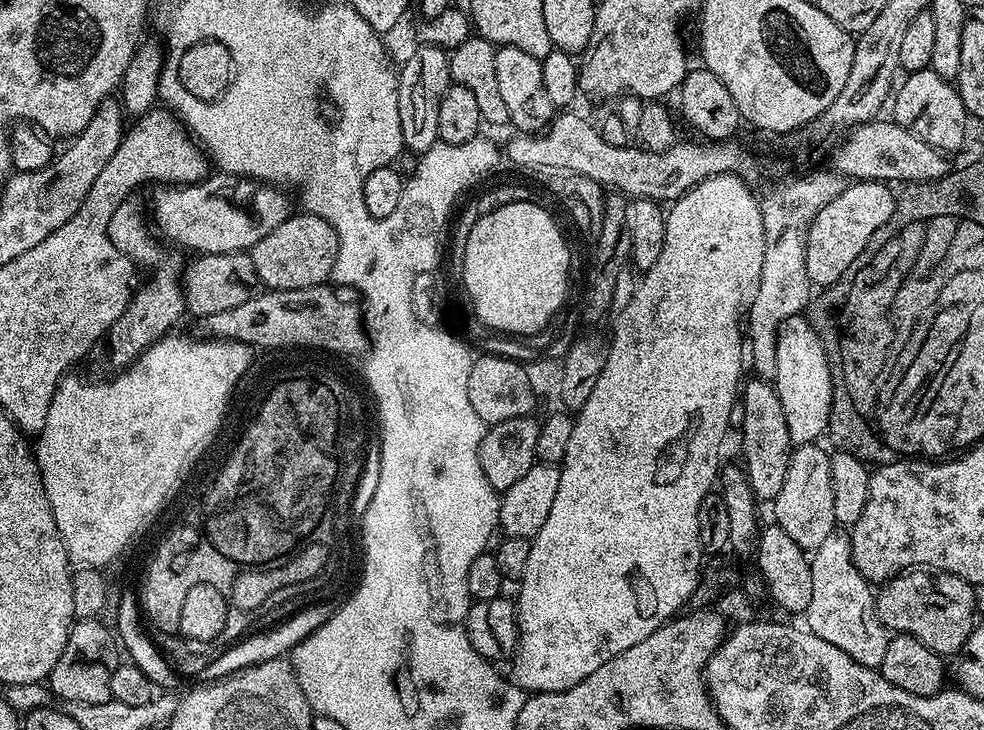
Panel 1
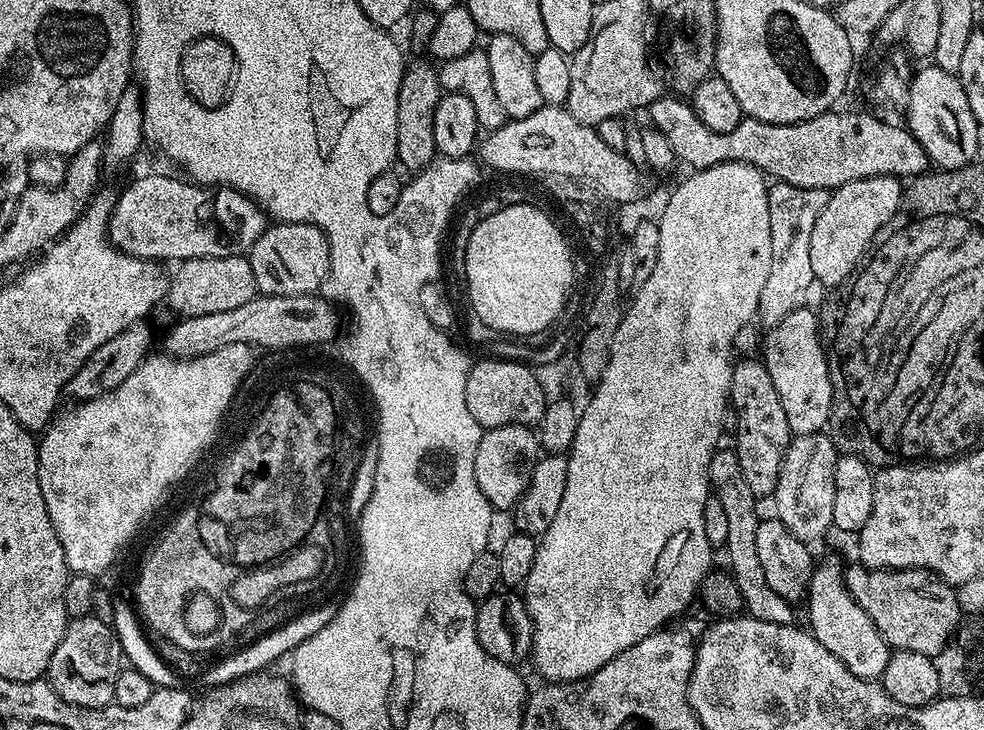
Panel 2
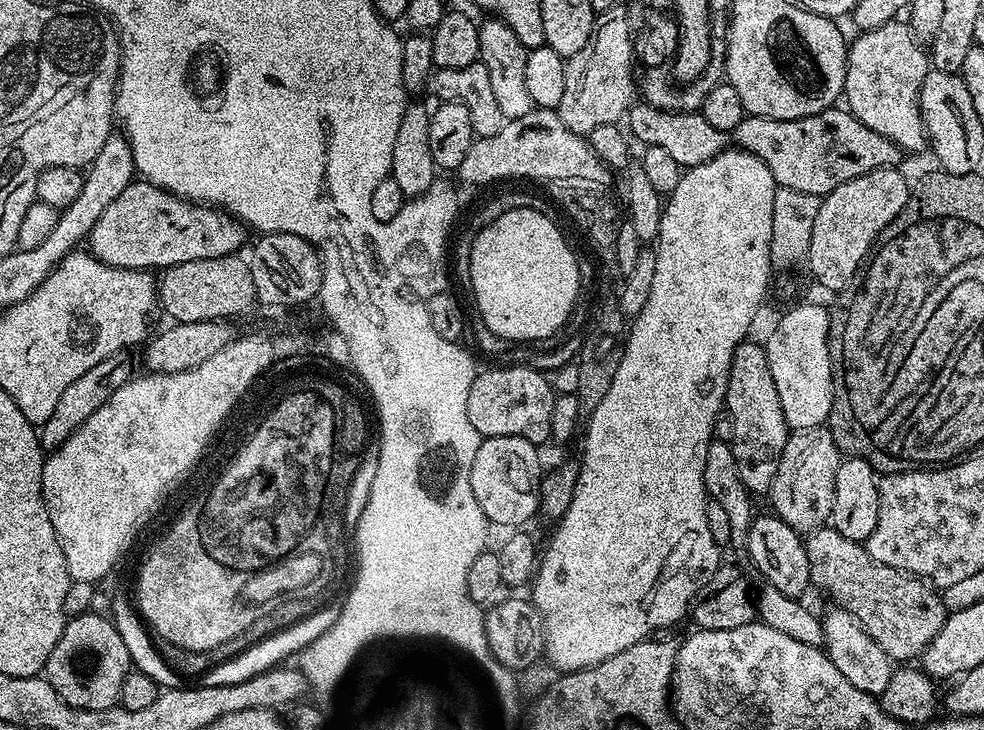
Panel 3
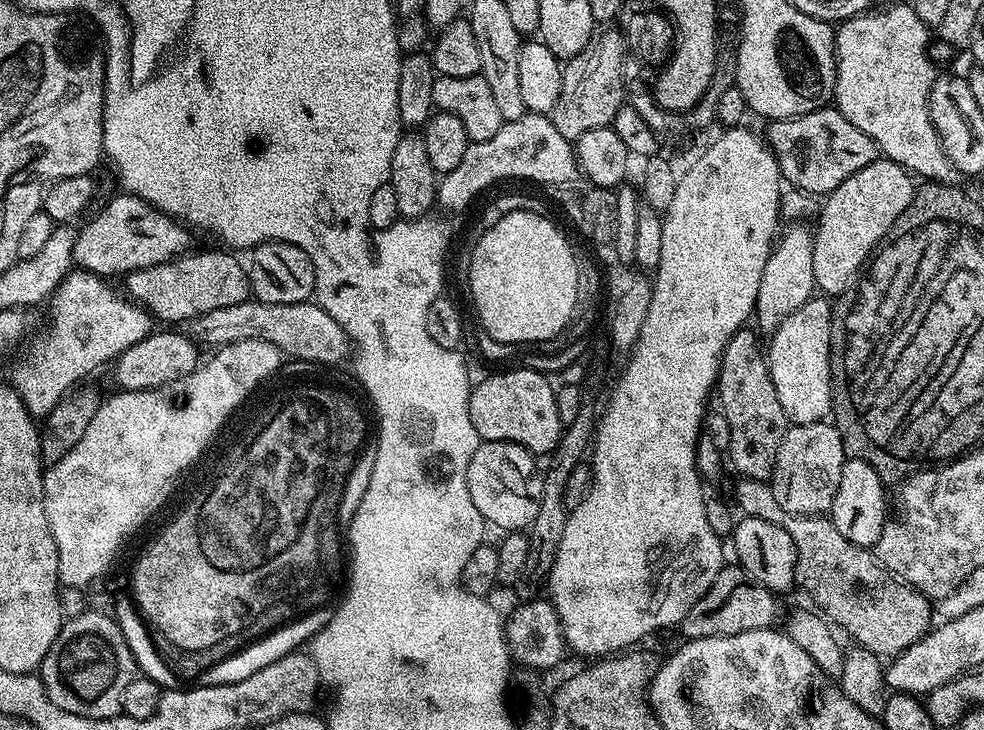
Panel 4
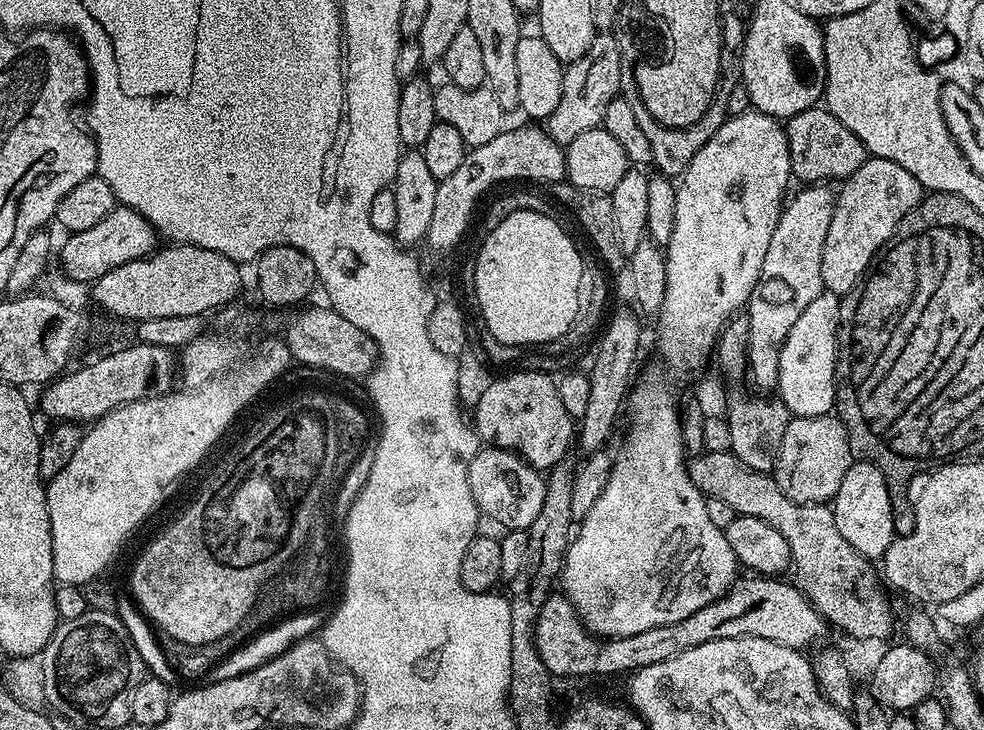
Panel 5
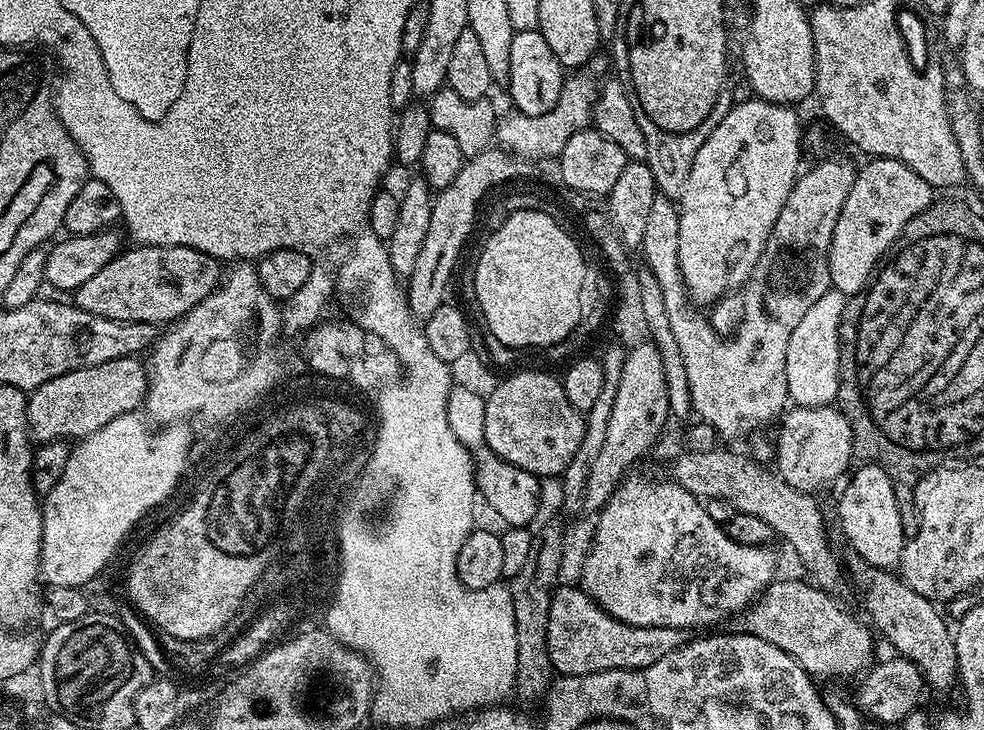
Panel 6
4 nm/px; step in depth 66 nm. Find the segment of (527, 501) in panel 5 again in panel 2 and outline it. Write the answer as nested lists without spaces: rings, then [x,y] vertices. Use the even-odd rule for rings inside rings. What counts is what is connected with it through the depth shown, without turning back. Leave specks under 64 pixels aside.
[[[526,424],[498,426],[497,428],[487,429],[481,435],[478,450],[474,454],[474,478],[478,478],[478,490],[482,490],[482,494],[486,494],[486,498],[492,503],[493,509],[515,509],[516,503],[520,501],[526,486],[530,482],[530,478],[534,474],[534,466],[541,452],[542,449],[537,433]]]

